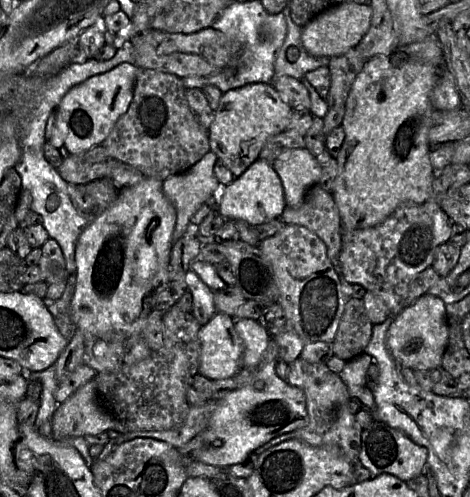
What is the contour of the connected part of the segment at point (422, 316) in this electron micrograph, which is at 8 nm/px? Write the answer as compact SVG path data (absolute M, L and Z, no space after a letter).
M426 293L393 317L386 345L398 365L414 370L441 368L449 337L445 306L441 298Z

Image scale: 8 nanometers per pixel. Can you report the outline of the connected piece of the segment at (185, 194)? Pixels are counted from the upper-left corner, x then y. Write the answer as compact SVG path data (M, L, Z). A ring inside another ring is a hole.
M213 151L206 153L189 170L169 176L163 181L163 192L176 210L177 220L172 235L172 245L192 229L191 217L221 186L214 174L218 157Z

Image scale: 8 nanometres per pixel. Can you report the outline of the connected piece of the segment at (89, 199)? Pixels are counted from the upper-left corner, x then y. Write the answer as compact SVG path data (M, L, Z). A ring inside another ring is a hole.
M132 26L117 33L114 46L117 52L110 60L97 61L88 59L83 62L72 62L53 77L43 94L43 100L33 113L33 120L22 132L22 155L15 166L21 177L22 189L32 195L31 210L42 216L42 225L49 237L59 244L66 263L68 275L77 272L75 250L78 237L83 230L99 217L117 198L118 191L111 181L99 179L86 184L66 182L45 159L43 146L46 143L46 125L50 115L55 112L67 92L88 78L112 70L121 63L134 64L132 45Z

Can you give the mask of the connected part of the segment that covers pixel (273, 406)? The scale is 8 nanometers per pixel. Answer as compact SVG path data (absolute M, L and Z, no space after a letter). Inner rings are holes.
M271 337L262 362L257 367L255 381L252 384L229 392L219 400L207 425L208 431L215 434L217 440L210 444L209 447L200 448L196 453L196 461L220 468L228 468L231 465L242 462L248 453L269 440L308 425L309 417L305 394L300 388L290 385L276 374L275 366L278 359L278 346L274 338Z

